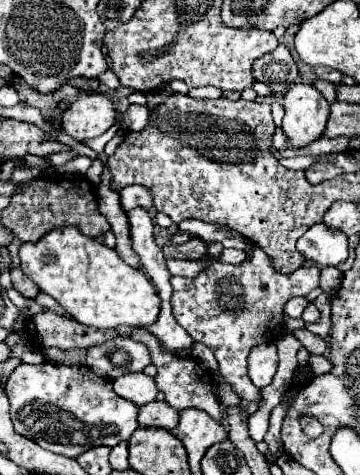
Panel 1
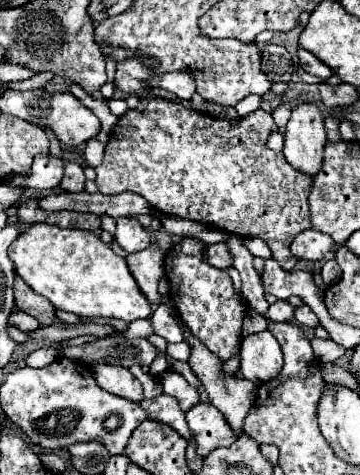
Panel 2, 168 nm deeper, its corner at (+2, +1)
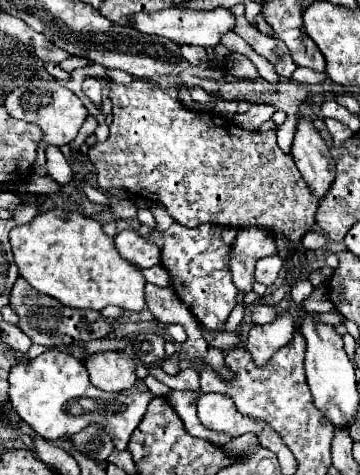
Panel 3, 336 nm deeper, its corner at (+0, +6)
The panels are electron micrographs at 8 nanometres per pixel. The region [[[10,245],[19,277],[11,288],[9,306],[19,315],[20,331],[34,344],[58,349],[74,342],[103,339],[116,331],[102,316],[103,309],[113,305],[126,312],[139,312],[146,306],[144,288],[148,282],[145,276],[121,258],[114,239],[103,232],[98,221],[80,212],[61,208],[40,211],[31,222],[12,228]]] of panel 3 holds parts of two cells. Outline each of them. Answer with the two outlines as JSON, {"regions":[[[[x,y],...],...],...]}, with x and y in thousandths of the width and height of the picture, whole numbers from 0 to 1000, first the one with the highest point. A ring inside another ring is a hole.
{"regions":[[[[169,438],[111,444],[86,467],[33,480],[28,516],[53,583],[117,619],[156,627],[178,644],[286,655],[297,644],[314,642],[350,657],[386,657],[406,644],[400,606],[411,594],[403,581],[336,543],[317,503],[286,488],[272,465],[222,446]]],[[[47,585],[25,619],[25,644],[53,663],[47,686],[64,703],[75,703],[94,724],[131,735],[186,731],[206,720],[247,720],[286,714],[319,699],[322,688],[297,678],[283,655],[258,651],[222,653],[167,640],[164,632],[128,623],[89,606],[67,585]]]]}

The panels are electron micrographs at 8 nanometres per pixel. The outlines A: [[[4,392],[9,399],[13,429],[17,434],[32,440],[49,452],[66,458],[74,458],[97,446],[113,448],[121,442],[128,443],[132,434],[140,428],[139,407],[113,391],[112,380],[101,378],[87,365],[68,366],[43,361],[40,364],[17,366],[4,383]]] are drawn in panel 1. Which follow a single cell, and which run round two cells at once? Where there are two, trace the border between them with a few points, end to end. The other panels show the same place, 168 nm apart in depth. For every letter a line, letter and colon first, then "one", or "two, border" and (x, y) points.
A: one

